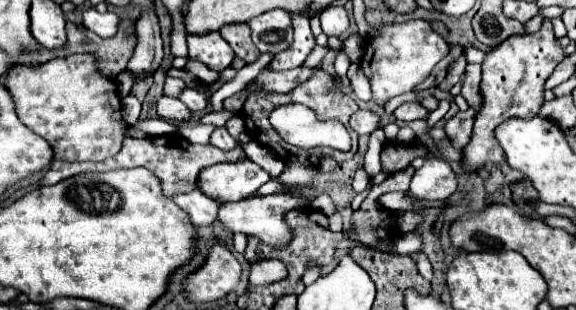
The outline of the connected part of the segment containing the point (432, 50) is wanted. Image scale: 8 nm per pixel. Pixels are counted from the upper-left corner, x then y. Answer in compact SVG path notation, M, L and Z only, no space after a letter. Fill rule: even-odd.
M408 19L402 23L378 25L378 33L366 43L364 57L360 61L360 69L368 77L372 85L372 99L378 105L384 105L388 99L414 91L422 81L426 81L432 69L448 55L450 47L438 35L428 21L424 19Z

